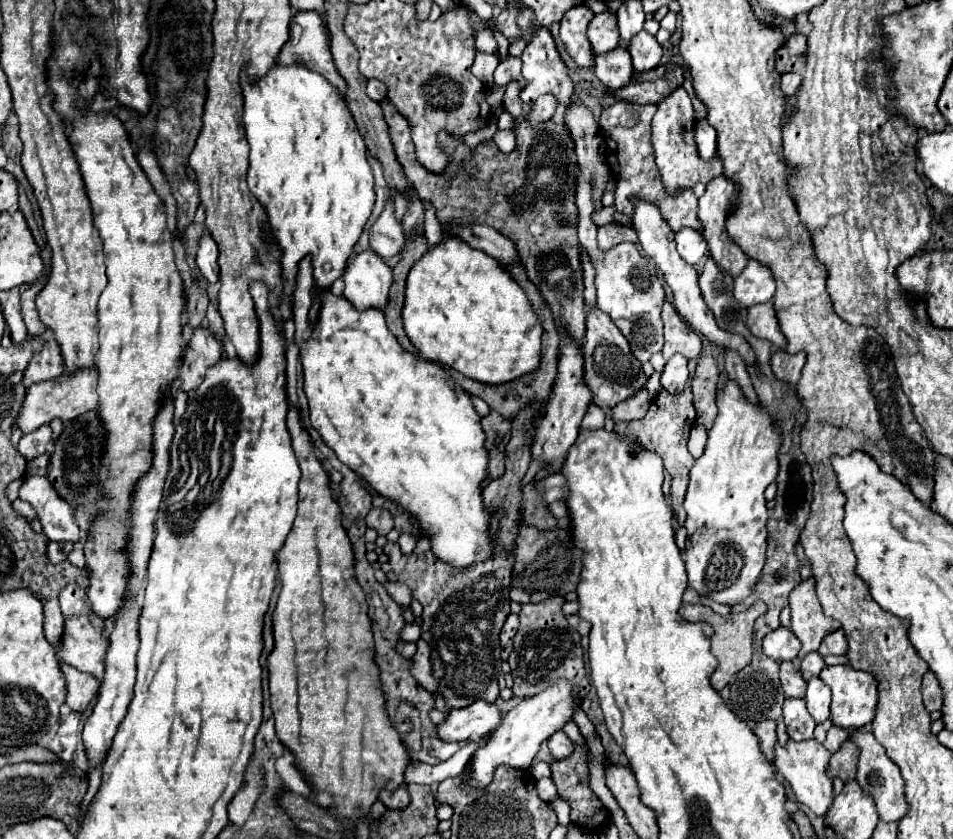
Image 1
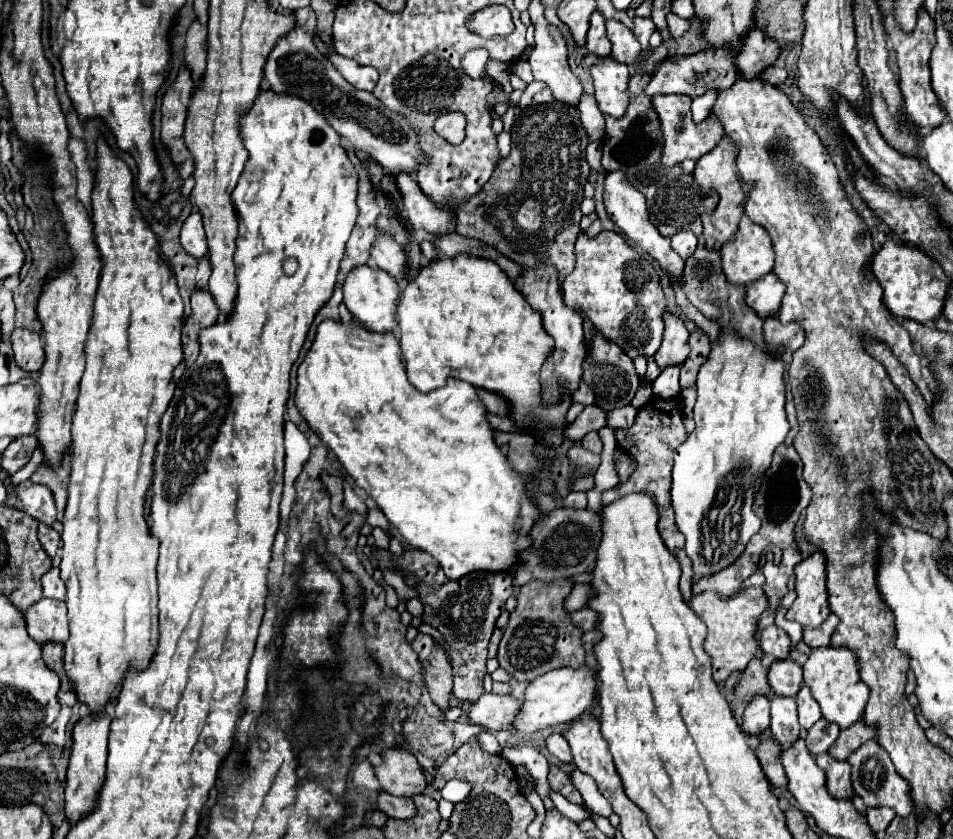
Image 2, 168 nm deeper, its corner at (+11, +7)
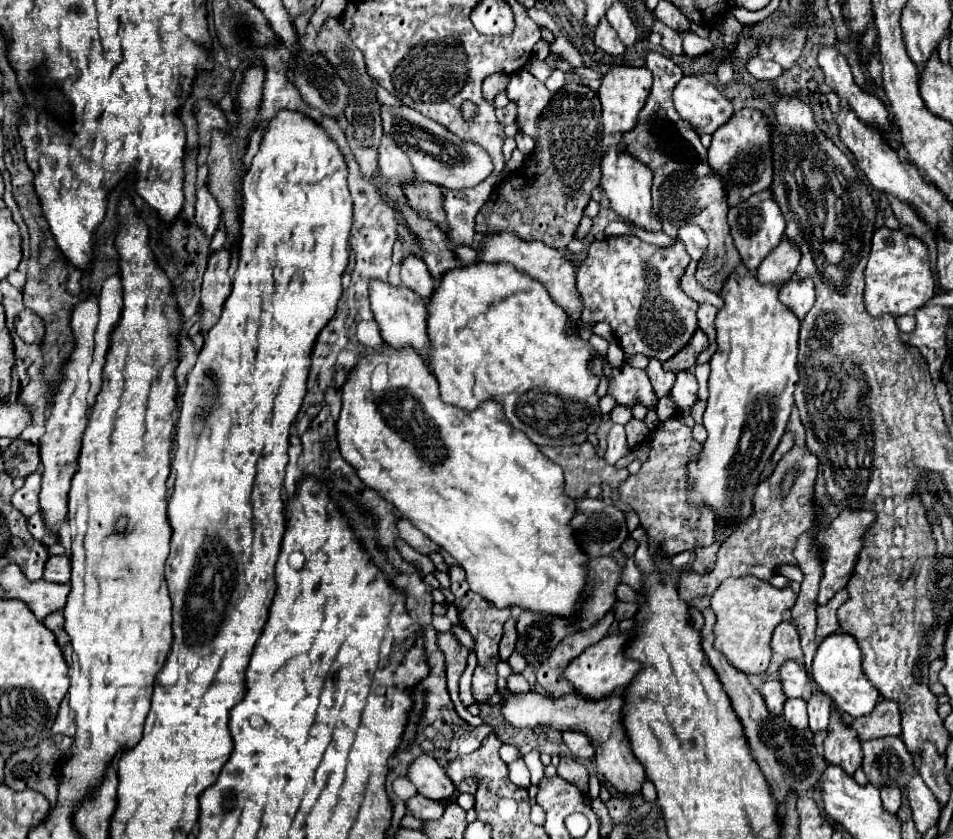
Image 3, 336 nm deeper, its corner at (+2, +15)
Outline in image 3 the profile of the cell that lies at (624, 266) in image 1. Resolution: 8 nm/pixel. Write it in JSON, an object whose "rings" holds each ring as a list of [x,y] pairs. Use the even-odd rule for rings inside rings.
{"rings":[[[634,234],[594,240],[588,248],[588,256],[578,266],[578,292],[580,298],[584,300],[582,322],[608,322],[626,358],[634,354],[646,354],[660,362],[668,360],[686,344],[686,340],[690,340],[694,328],[698,326],[696,322],[698,304],[690,300],[680,288],[680,278],[688,262],[690,256],[684,250],[682,242],[676,242],[670,248],[658,248],[642,242]]]}

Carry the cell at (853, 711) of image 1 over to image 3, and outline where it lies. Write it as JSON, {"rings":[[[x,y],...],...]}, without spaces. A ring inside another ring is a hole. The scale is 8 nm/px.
{"rings":[[[840,632],[822,640],[812,662],[812,678],[820,686],[820,690],[832,698],[836,708],[840,712],[848,712],[852,718],[870,714],[878,702],[878,690],[866,680],[862,672],[862,652],[856,638],[850,634]]]}

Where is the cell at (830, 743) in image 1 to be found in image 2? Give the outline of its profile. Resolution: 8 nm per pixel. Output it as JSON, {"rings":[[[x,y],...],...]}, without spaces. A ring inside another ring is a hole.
{"rings":[[[821,718],[821,720],[815,722],[815,726],[807,734],[807,740],[805,740],[807,750],[813,756],[817,756],[821,752],[827,752],[829,746],[837,740],[837,736],[839,736],[839,726],[829,722],[829,720],[825,720],[825,718]]]}

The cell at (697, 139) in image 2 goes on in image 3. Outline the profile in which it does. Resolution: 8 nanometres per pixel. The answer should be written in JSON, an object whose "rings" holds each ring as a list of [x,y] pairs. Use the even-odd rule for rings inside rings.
{"rings":[[[684,76],[676,84],[672,98],[676,112],[698,136],[714,134],[734,114],[730,100],[702,76]]]}

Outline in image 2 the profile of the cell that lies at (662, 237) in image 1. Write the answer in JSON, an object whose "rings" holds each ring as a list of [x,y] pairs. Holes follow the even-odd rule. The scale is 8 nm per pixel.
{"rings":[[[609,172],[605,176],[603,182],[603,204],[607,210],[607,216],[621,228],[621,232],[635,244],[639,244],[645,252],[649,252],[655,260],[661,262],[663,270],[669,274],[675,274],[681,282],[681,274],[683,274],[683,266],[685,262],[681,260],[681,256],[677,256],[677,252],[673,252],[669,238],[663,238],[659,234],[659,230],[651,224],[649,220],[649,212],[647,212],[647,204],[645,204],[645,196],[641,192],[637,192],[637,188],[633,188],[629,184],[629,180],[625,180],[623,172]]]}

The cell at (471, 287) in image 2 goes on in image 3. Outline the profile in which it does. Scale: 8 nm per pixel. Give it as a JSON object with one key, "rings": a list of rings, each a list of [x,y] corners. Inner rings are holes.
{"rings":[[[476,262],[470,266],[460,266],[454,270],[448,270],[442,274],[438,286],[434,288],[430,300],[428,300],[428,318],[426,318],[426,326],[428,326],[428,340],[430,340],[430,348],[428,348],[428,362],[430,362],[430,370],[436,376],[438,384],[440,384],[440,398],[446,400],[448,404],[454,404],[458,408],[464,410],[474,410],[482,400],[494,396],[496,400],[502,400],[504,404],[504,412],[506,418],[510,420],[510,424],[516,430],[522,430],[534,444],[538,446],[566,446],[566,444],[580,444],[586,440],[590,428],[592,432],[596,432],[600,420],[602,420],[602,412],[598,408],[598,396],[596,396],[596,388],[598,388],[598,378],[592,376],[588,372],[588,360],[596,354],[596,350],[584,342],[580,336],[570,336],[566,334],[566,326],[568,326],[568,314],[564,308],[560,308],[560,304],[556,304],[548,290],[534,280],[530,274],[522,274],[516,268],[510,268],[508,264],[492,264],[492,262]]]}

